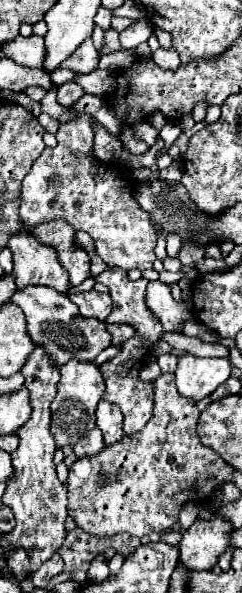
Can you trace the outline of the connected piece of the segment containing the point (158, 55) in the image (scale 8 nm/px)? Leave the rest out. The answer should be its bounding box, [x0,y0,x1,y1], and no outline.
[153,48,179,70]

